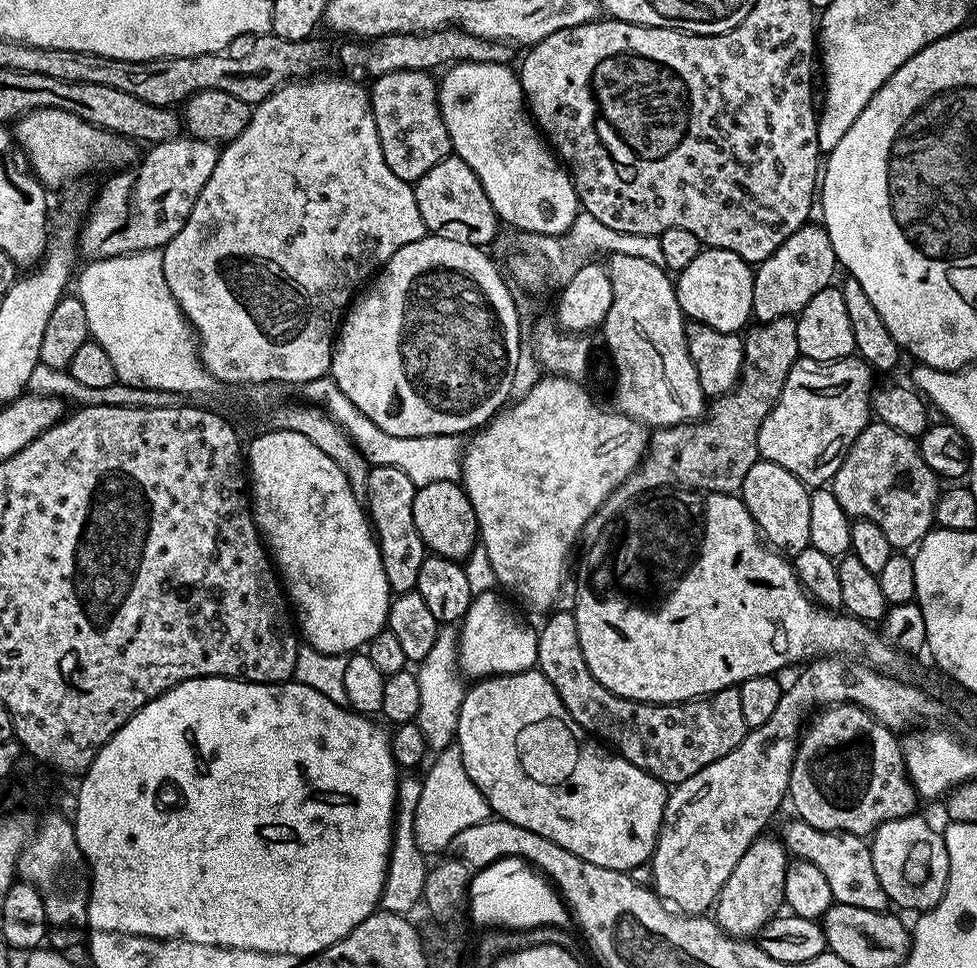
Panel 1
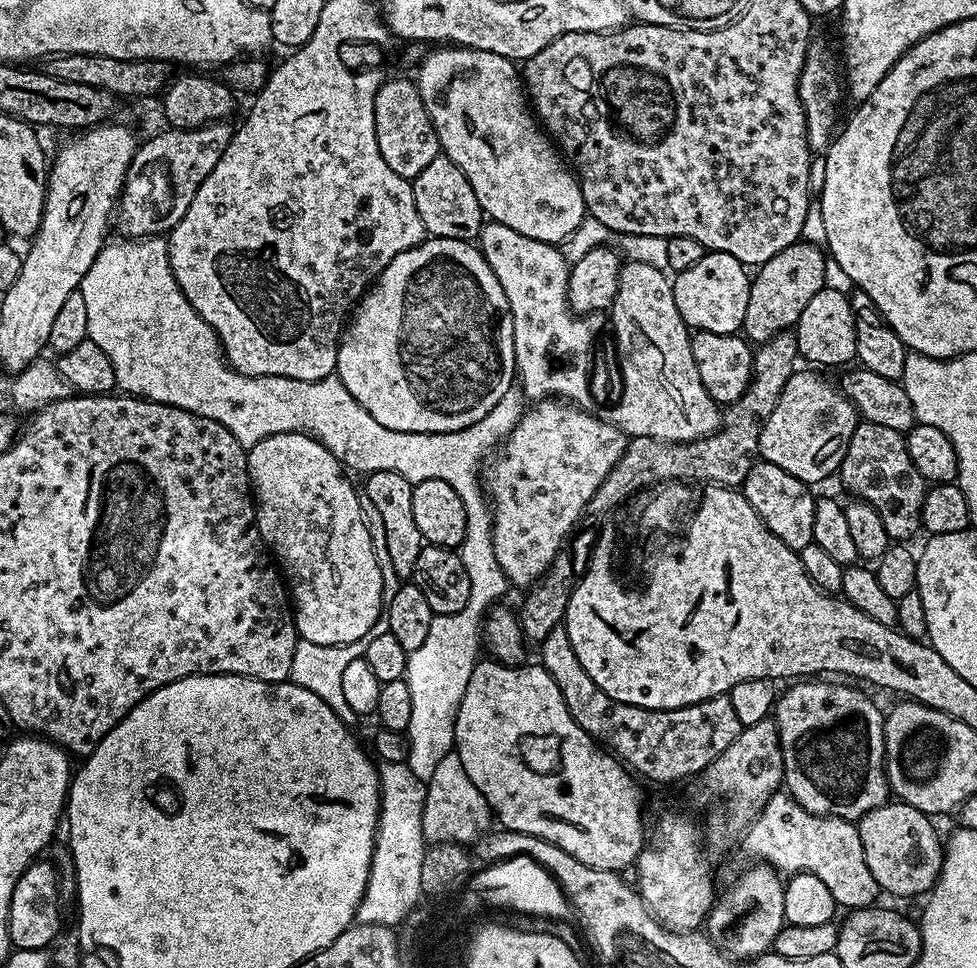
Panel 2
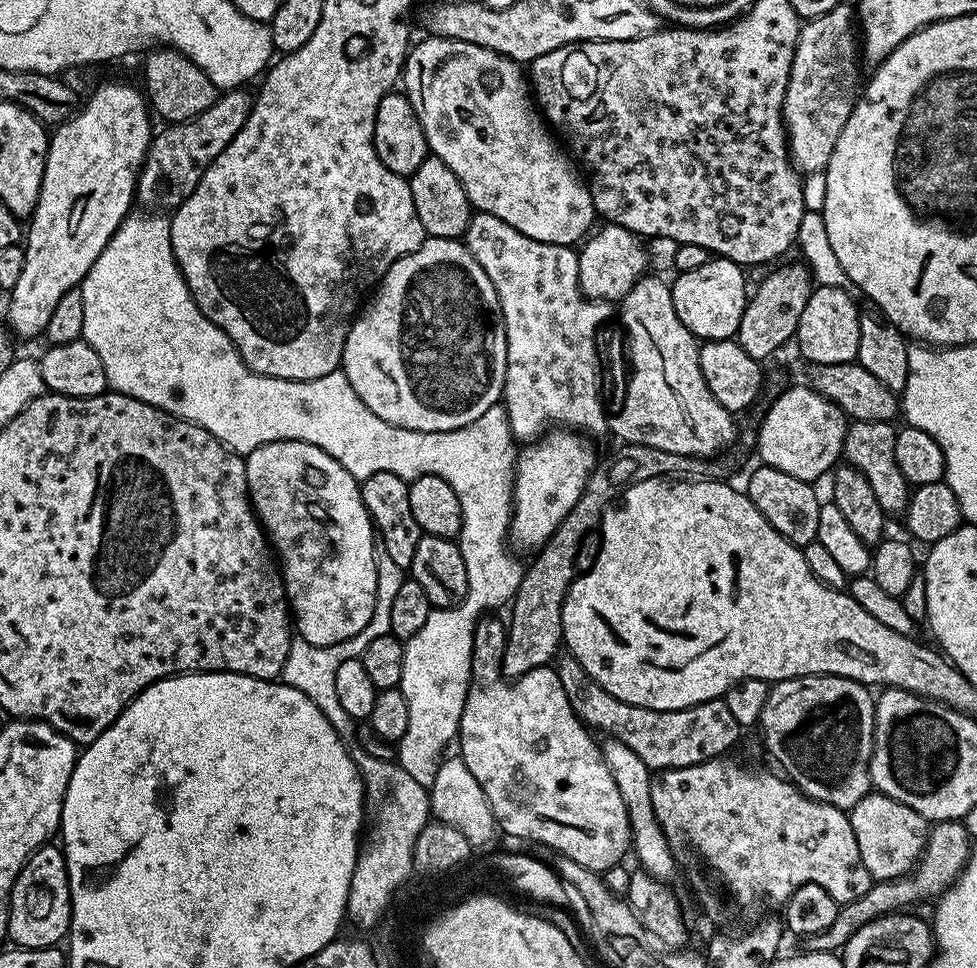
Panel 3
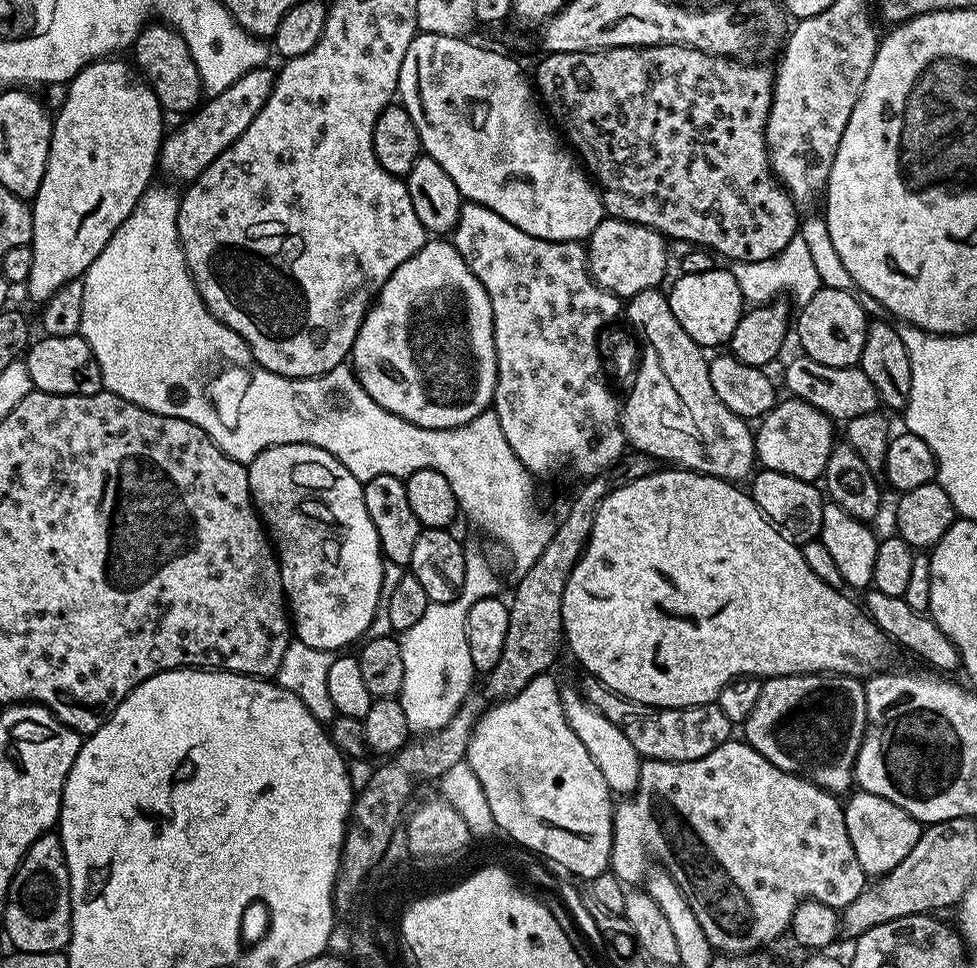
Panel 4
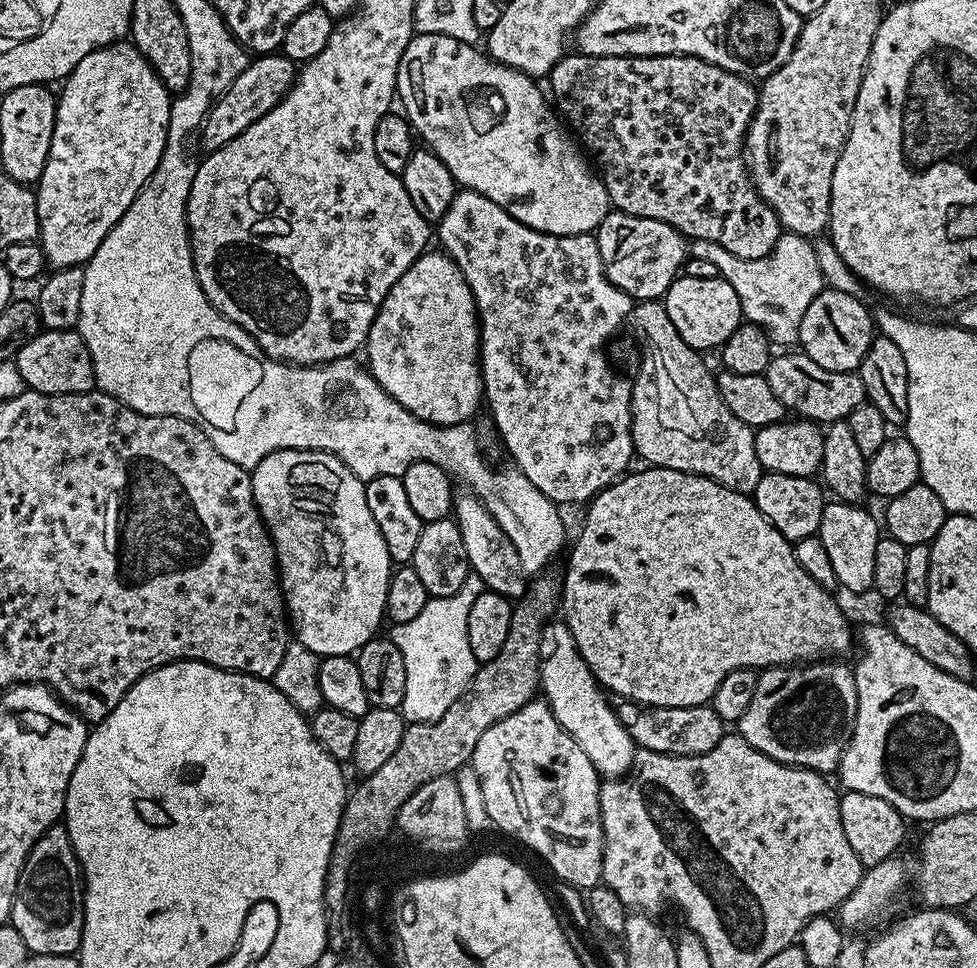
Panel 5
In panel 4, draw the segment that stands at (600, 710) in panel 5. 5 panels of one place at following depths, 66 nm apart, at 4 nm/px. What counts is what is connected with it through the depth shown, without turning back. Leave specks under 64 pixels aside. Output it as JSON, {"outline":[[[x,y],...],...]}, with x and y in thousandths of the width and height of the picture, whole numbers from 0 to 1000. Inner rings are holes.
{"outline":[[[578,710],[574,714],[573,720],[577,726],[579,746],[583,746],[583,754],[588,754],[588,758],[592,758],[596,771],[600,771],[604,783],[608,783],[608,791],[612,791],[612,795],[616,795],[616,804],[620,804],[623,818],[627,820],[650,818],[657,783],[653,779],[653,775],[649,775],[645,762],[641,762],[639,755],[633,750],[628,750],[628,746],[624,746],[624,742],[616,739],[611,731],[606,731],[589,710]]]}

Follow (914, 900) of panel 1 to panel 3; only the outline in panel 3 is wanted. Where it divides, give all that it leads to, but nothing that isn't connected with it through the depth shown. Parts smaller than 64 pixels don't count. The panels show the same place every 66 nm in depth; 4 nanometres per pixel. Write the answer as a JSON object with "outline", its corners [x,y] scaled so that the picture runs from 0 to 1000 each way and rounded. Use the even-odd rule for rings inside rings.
{"outline":[[[894,816],[870,836],[870,846],[874,866],[878,866],[878,882],[882,882],[882,890],[886,899],[890,899],[894,910],[918,909],[929,904],[946,883],[946,875],[950,873],[951,848],[915,824]]]}

